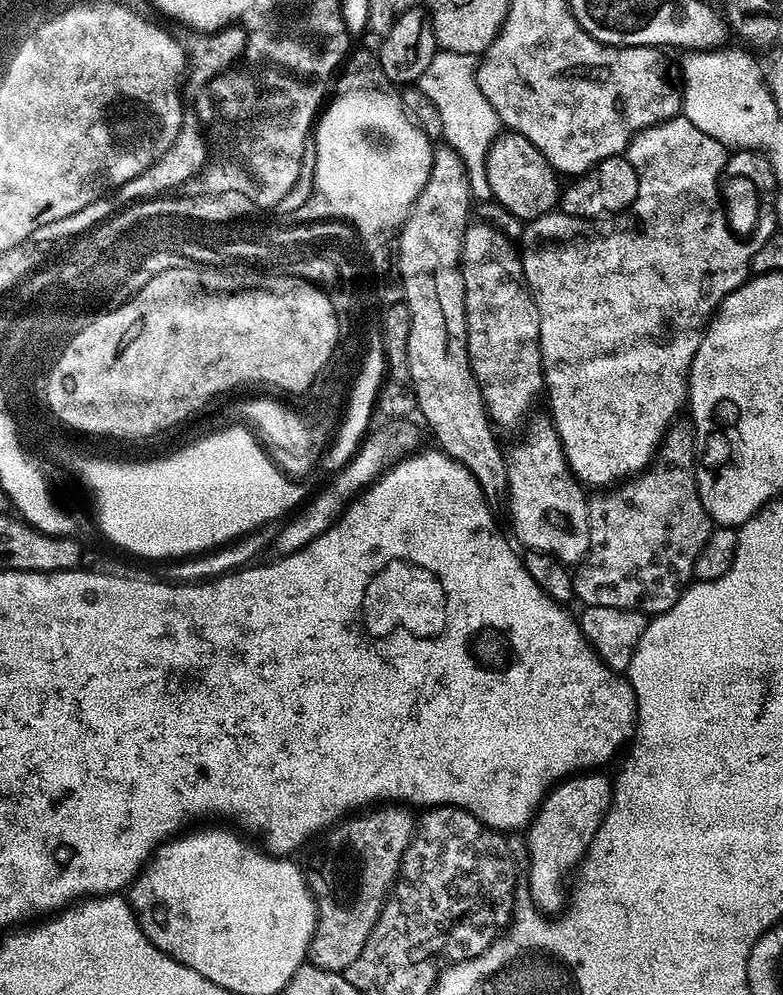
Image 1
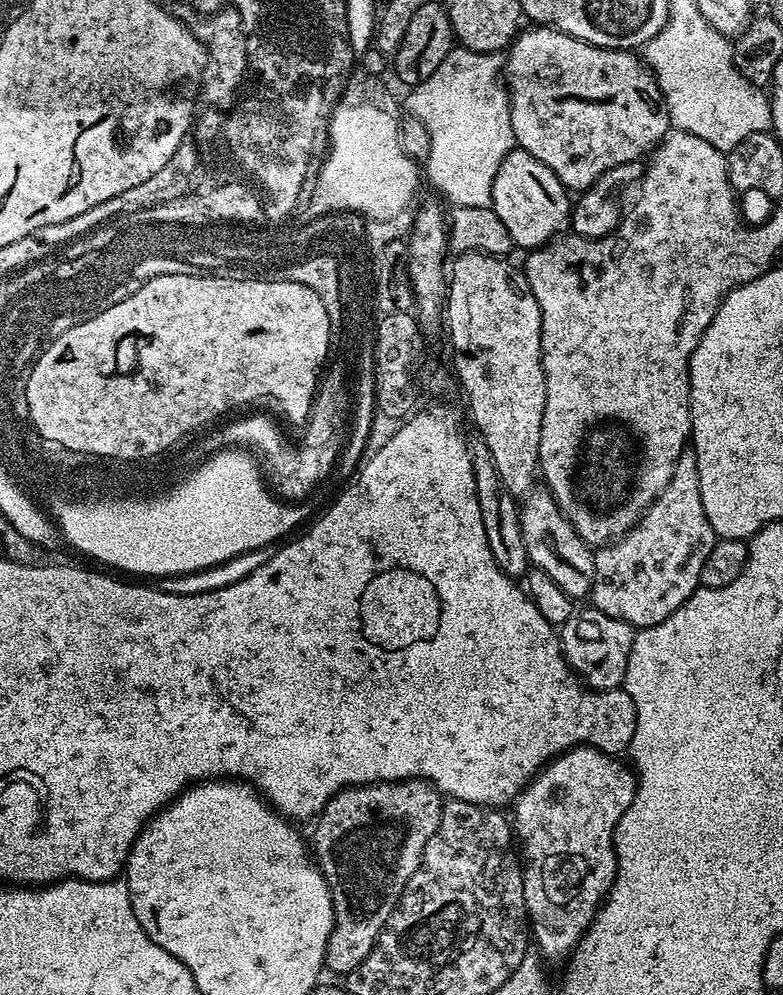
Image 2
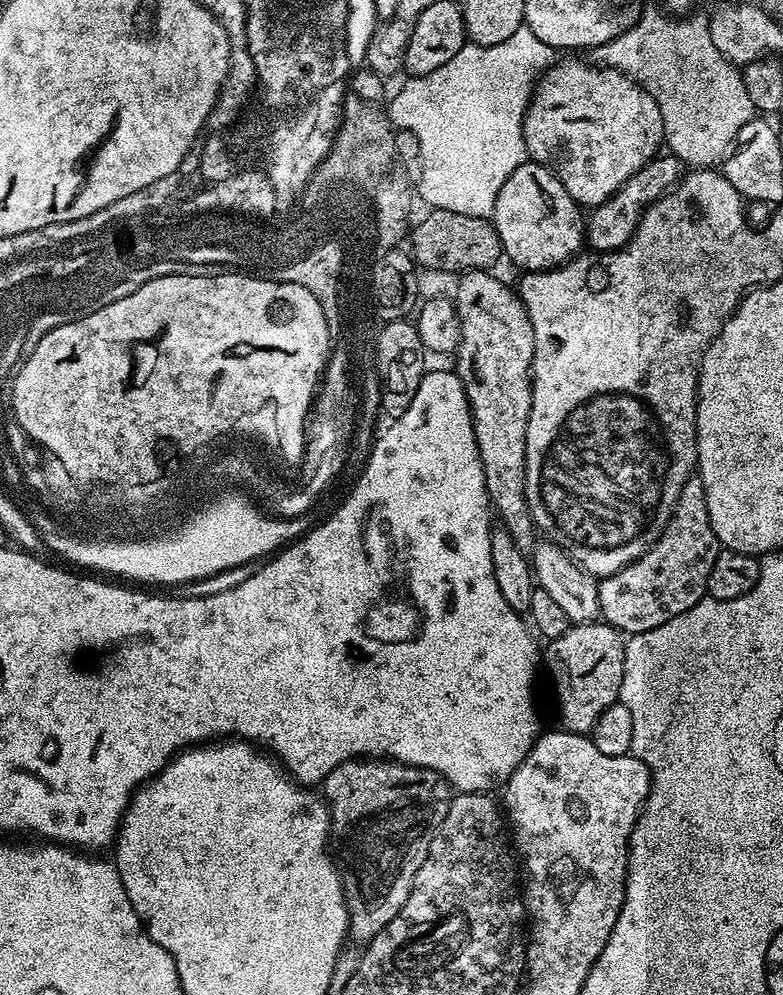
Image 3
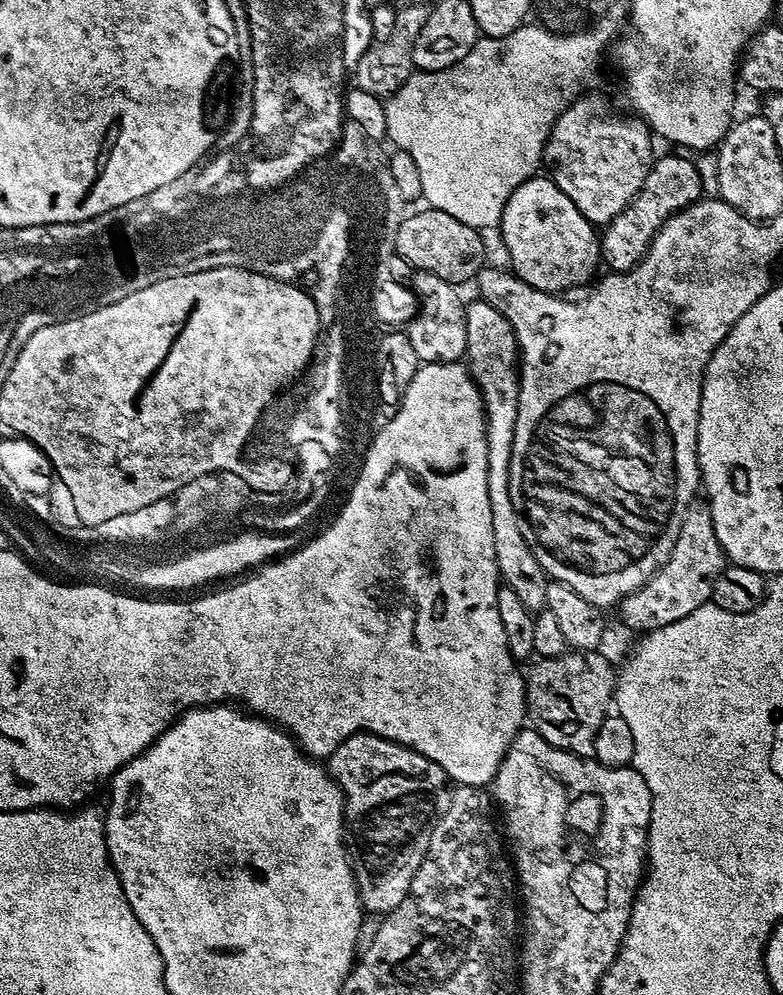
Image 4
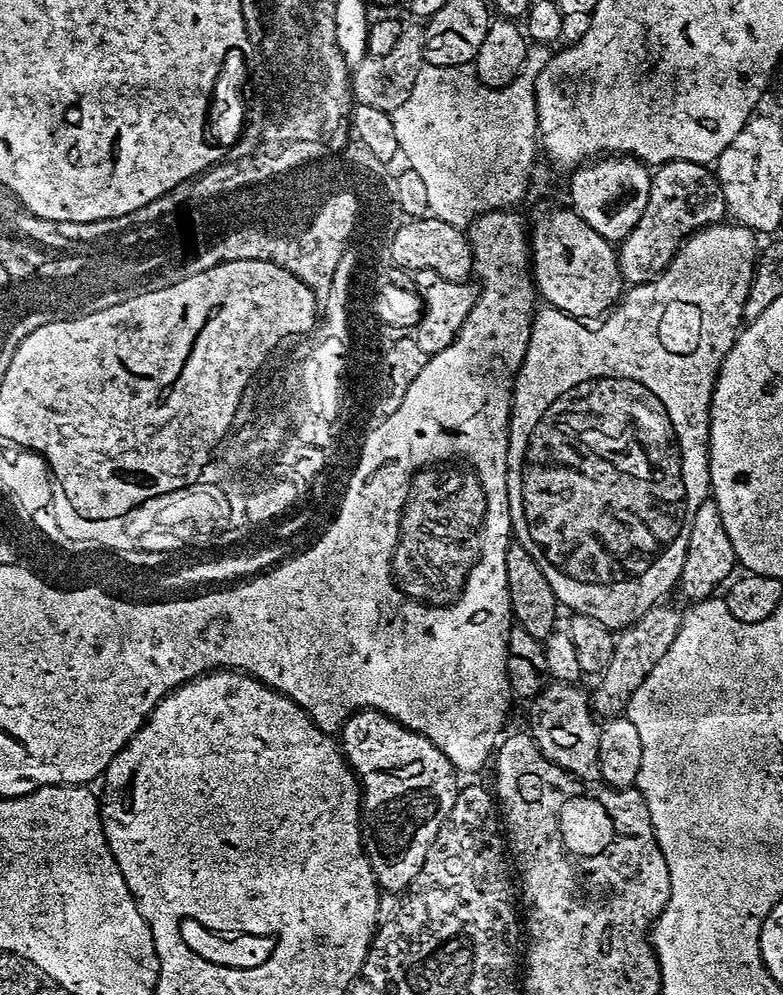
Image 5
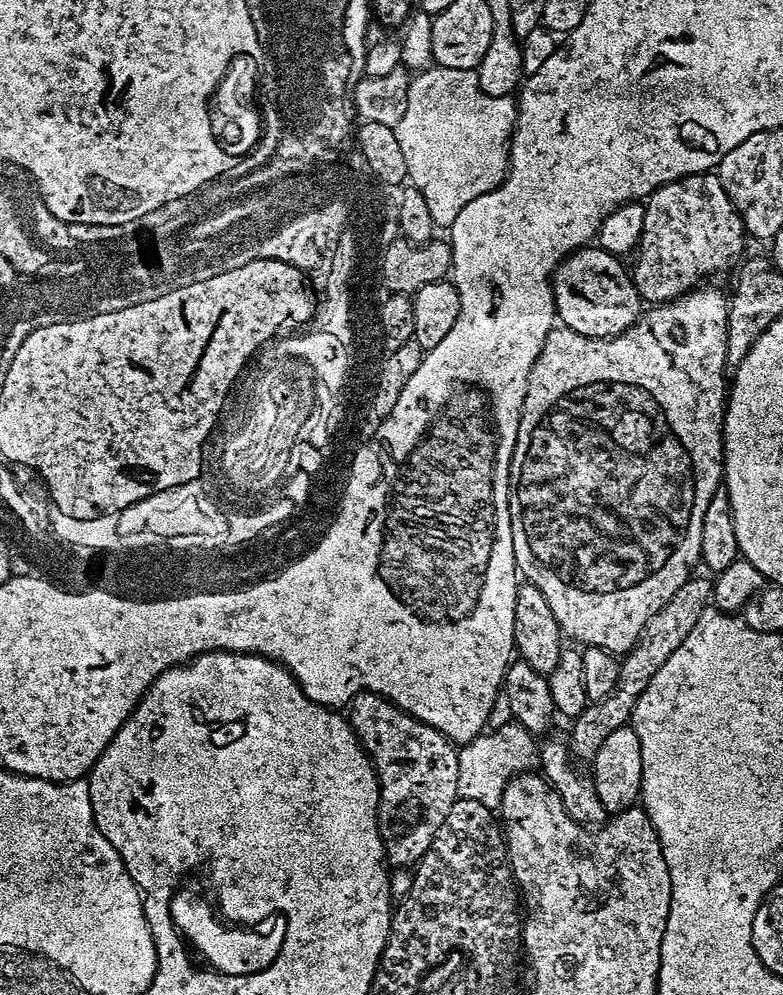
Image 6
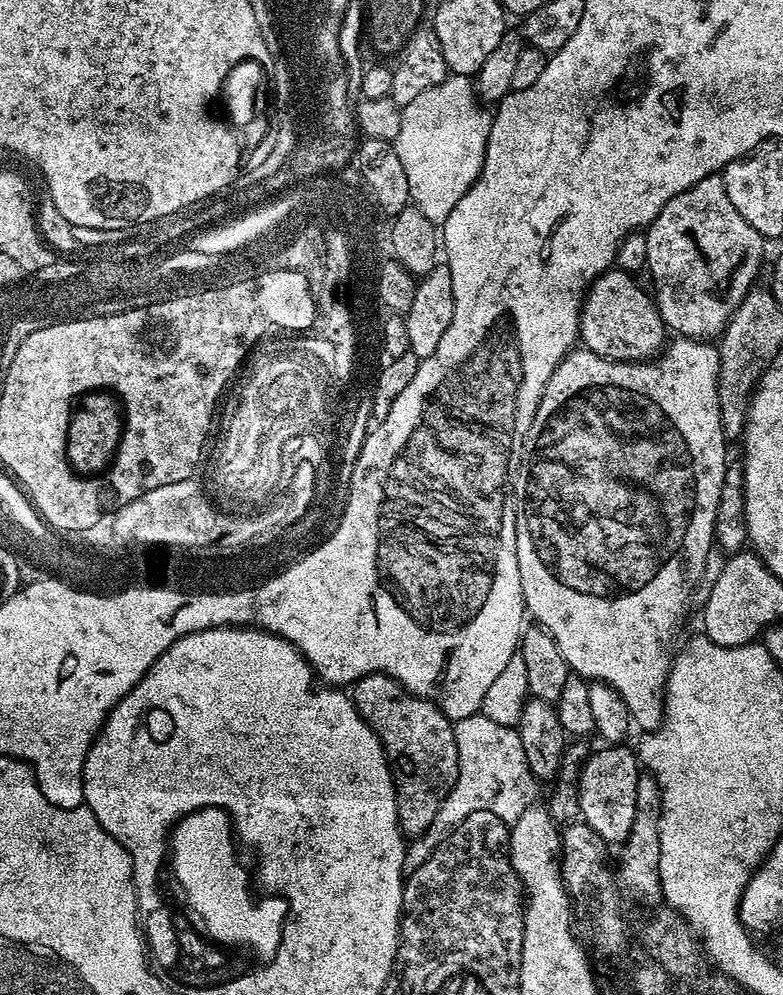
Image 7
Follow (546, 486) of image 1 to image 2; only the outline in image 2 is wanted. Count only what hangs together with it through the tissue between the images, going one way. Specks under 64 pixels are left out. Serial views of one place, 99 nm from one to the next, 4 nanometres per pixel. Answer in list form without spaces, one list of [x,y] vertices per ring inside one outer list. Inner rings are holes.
[[[533,490],[523,497],[518,508],[520,525],[522,526],[522,542],[526,546],[529,561],[535,567],[546,570],[562,590],[572,597],[573,601],[587,597],[592,590],[594,578],[594,562],[596,561],[593,549],[584,543],[584,540],[574,530],[574,526],[556,505],[551,491]]]

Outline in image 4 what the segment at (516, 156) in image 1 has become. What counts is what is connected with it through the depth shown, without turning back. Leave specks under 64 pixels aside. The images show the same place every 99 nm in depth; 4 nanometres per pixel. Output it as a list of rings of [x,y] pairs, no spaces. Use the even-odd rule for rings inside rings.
[[[544,174],[531,176],[510,194],[502,210],[499,232],[512,263],[509,264],[511,271],[522,278],[522,282],[543,292],[564,294],[567,288],[587,285],[597,275],[596,267],[599,269],[602,264],[597,229]]]

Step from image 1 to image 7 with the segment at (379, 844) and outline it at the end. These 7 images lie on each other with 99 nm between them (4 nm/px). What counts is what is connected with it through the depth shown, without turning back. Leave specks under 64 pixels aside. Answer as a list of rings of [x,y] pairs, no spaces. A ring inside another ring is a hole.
[[[371,672],[350,685],[352,704],[374,730],[388,756],[396,787],[398,822],[405,837],[428,831],[458,778],[458,742],[453,721],[432,703],[406,690],[397,680]]]

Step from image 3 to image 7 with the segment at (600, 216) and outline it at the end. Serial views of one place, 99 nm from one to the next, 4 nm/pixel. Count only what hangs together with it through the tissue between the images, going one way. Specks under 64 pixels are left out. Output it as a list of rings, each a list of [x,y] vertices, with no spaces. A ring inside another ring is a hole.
[[[723,175],[702,178],[702,182],[690,186],[690,190],[682,190],[682,194],[670,198],[646,229],[646,272],[652,275],[651,291],[665,329],[672,331],[673,328],[680,338],[715,341],[742,298],[757,283],[756,275],[764,260],[764,244],[765,237],[760,236],[758,230],[754,230],[738,210],[734,210],[734,202],[726,198]]]

